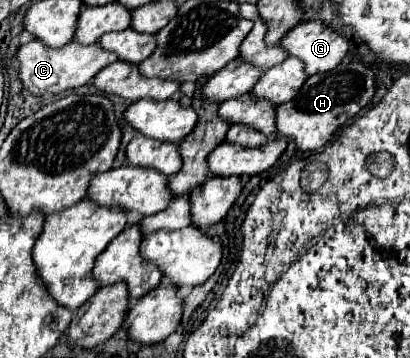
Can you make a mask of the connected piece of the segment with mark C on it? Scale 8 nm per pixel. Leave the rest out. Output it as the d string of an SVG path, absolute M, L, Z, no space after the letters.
M31 41L31 43L25 43L19 47L17 51L17 61L19 61L19 81L23 83L23 87L37 95L37 97L49 97L49 95L59 95L67 89L73 89L73 87L81 87L85 83L89 83L103 67L107 67L109 63L115 63L117 61L117 55L101 49L97 43L95 45L79 45L75 41L59 47L59 49L53 49L53 47L47 47L43 45L41 41Z

